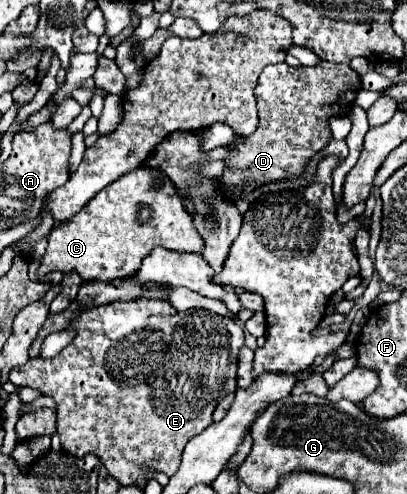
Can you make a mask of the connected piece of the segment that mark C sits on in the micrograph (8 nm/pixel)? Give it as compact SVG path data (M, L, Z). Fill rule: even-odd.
M139 166L103 188L67 224L51 230L37 278L41 280L41 274L57 270L61 274L77 272L83 282L113 282L129 278L139 270L141 260L157 246L201 254L205 244L171 180L161 170Z

